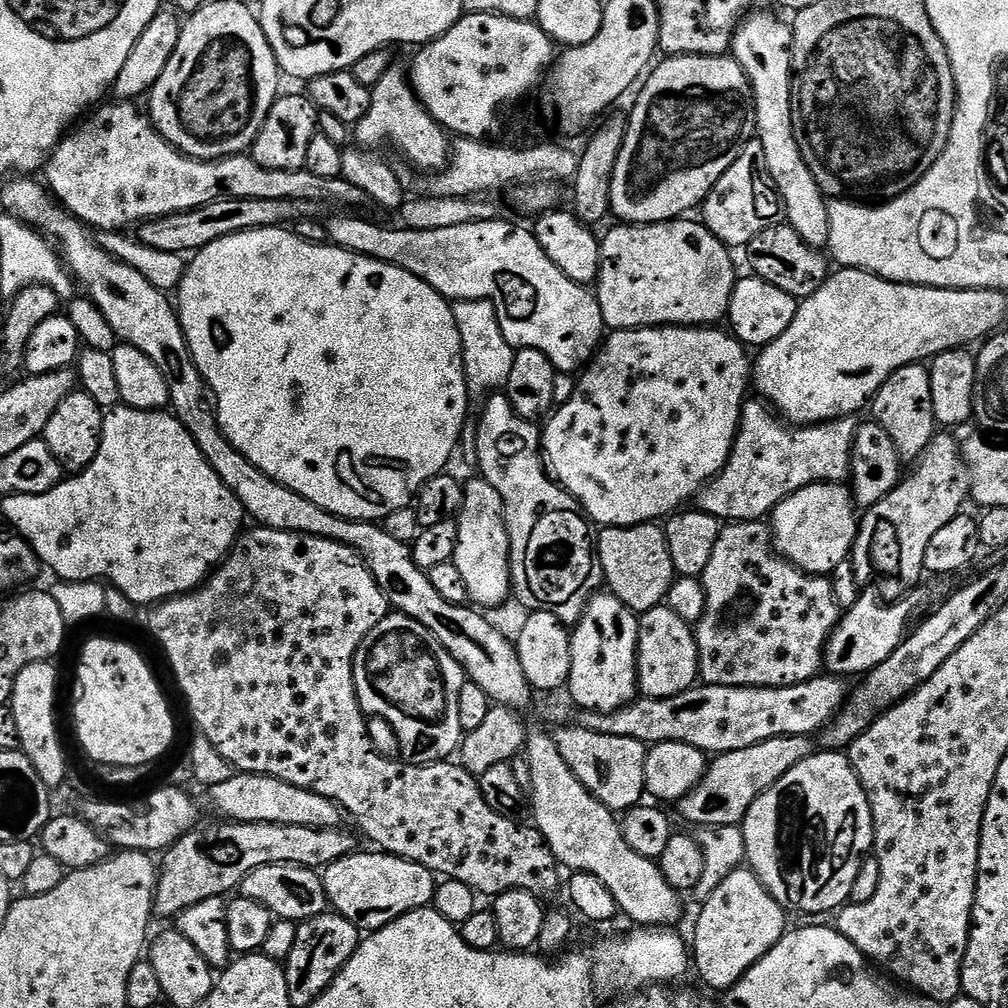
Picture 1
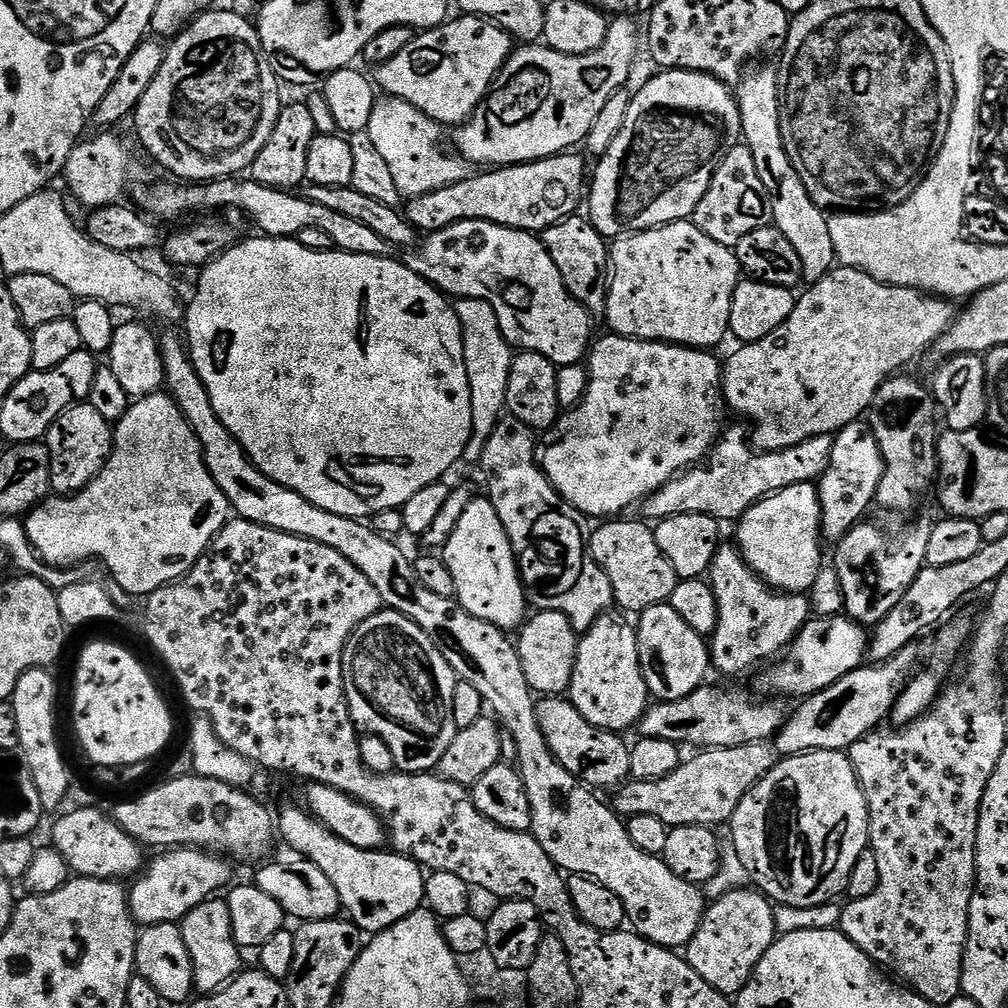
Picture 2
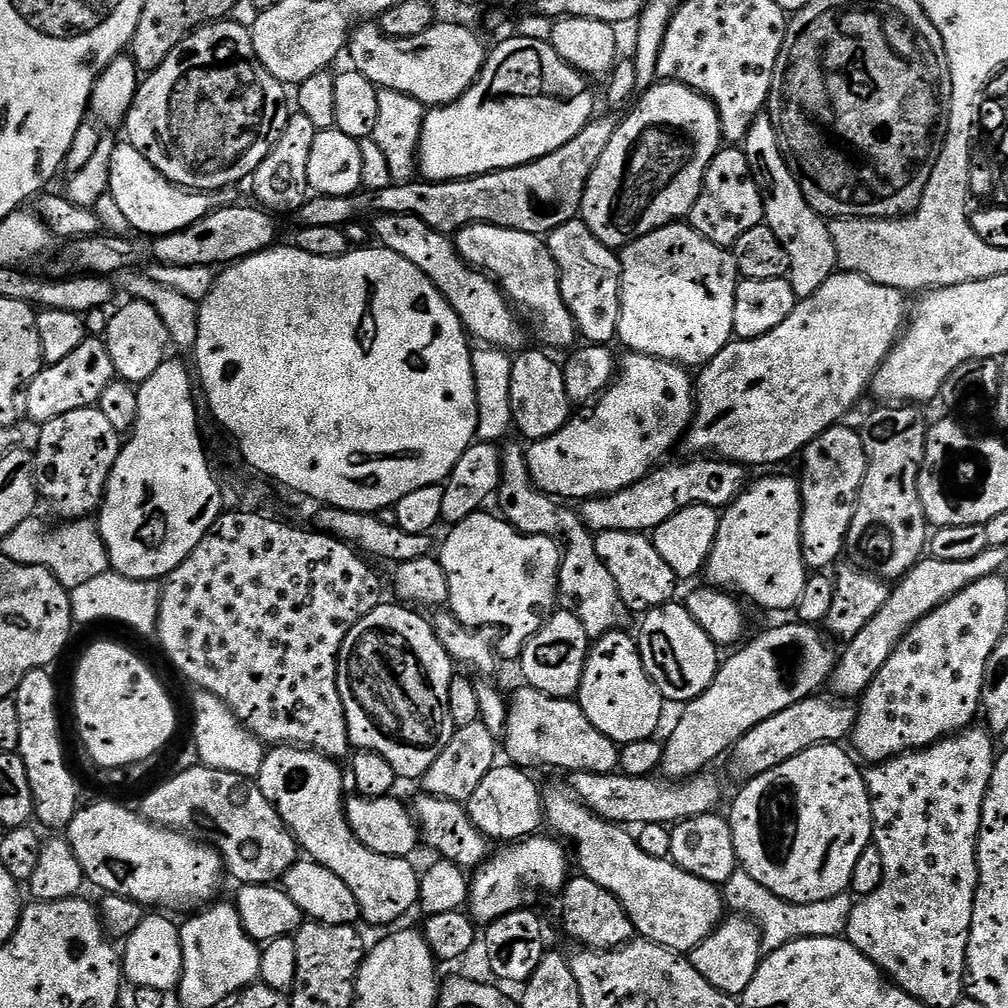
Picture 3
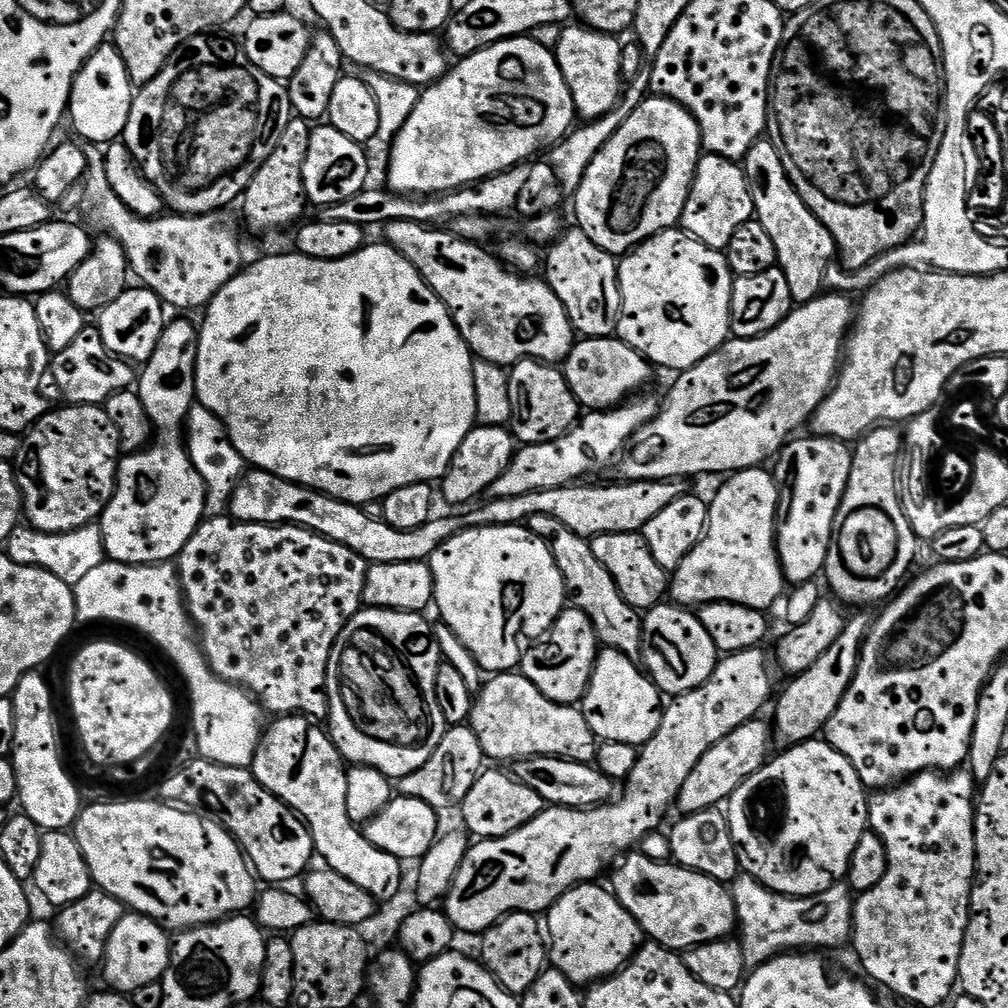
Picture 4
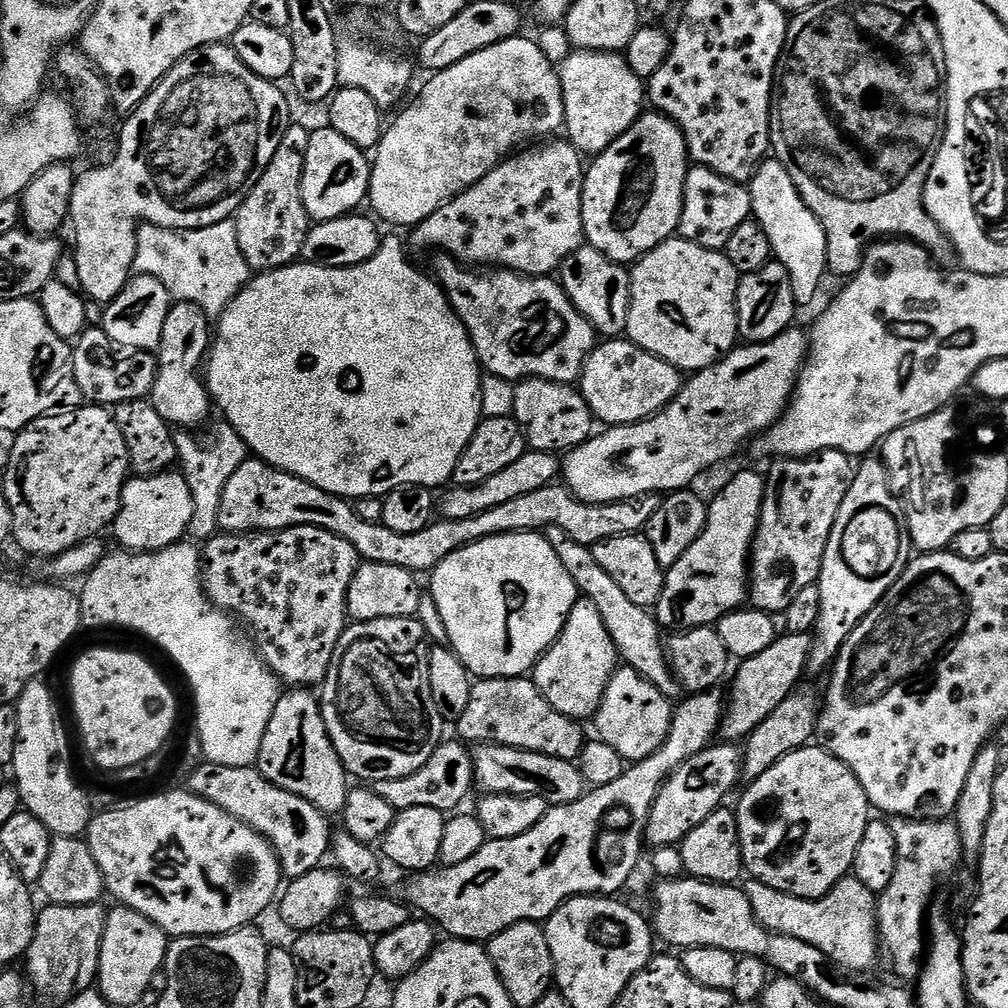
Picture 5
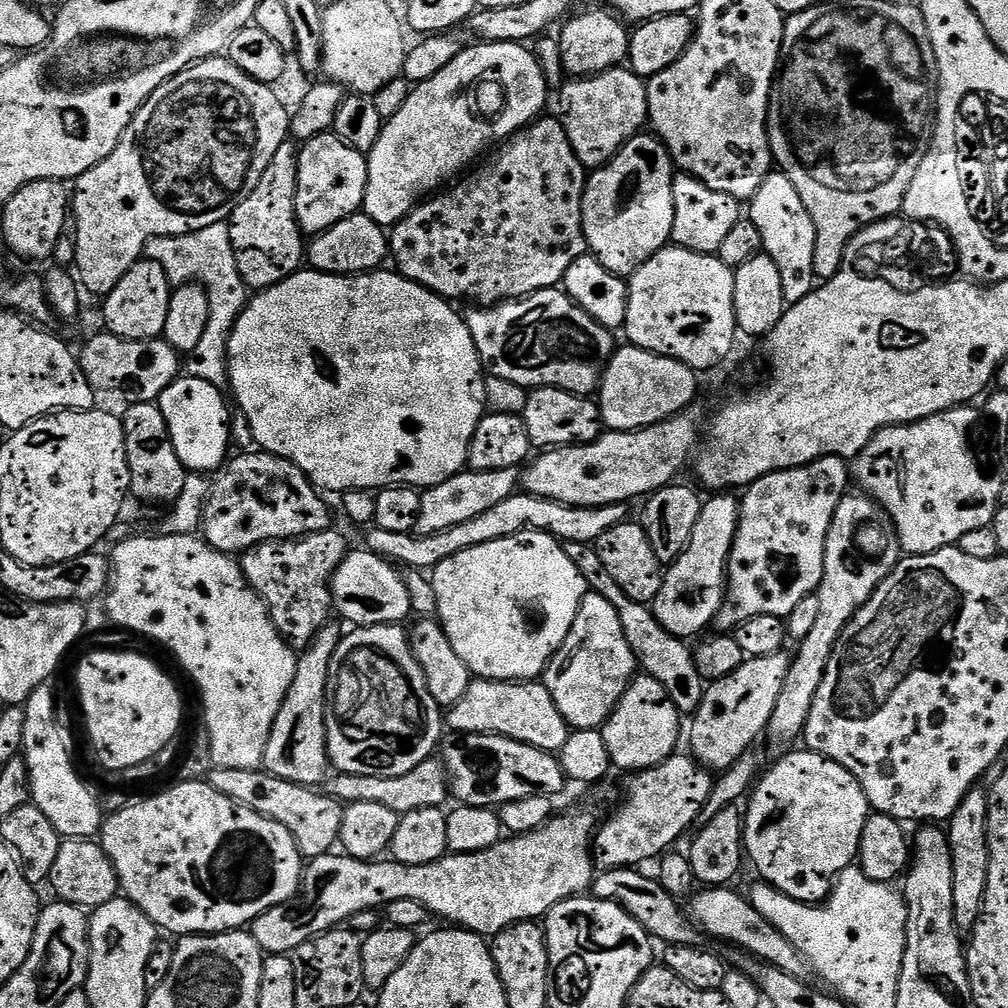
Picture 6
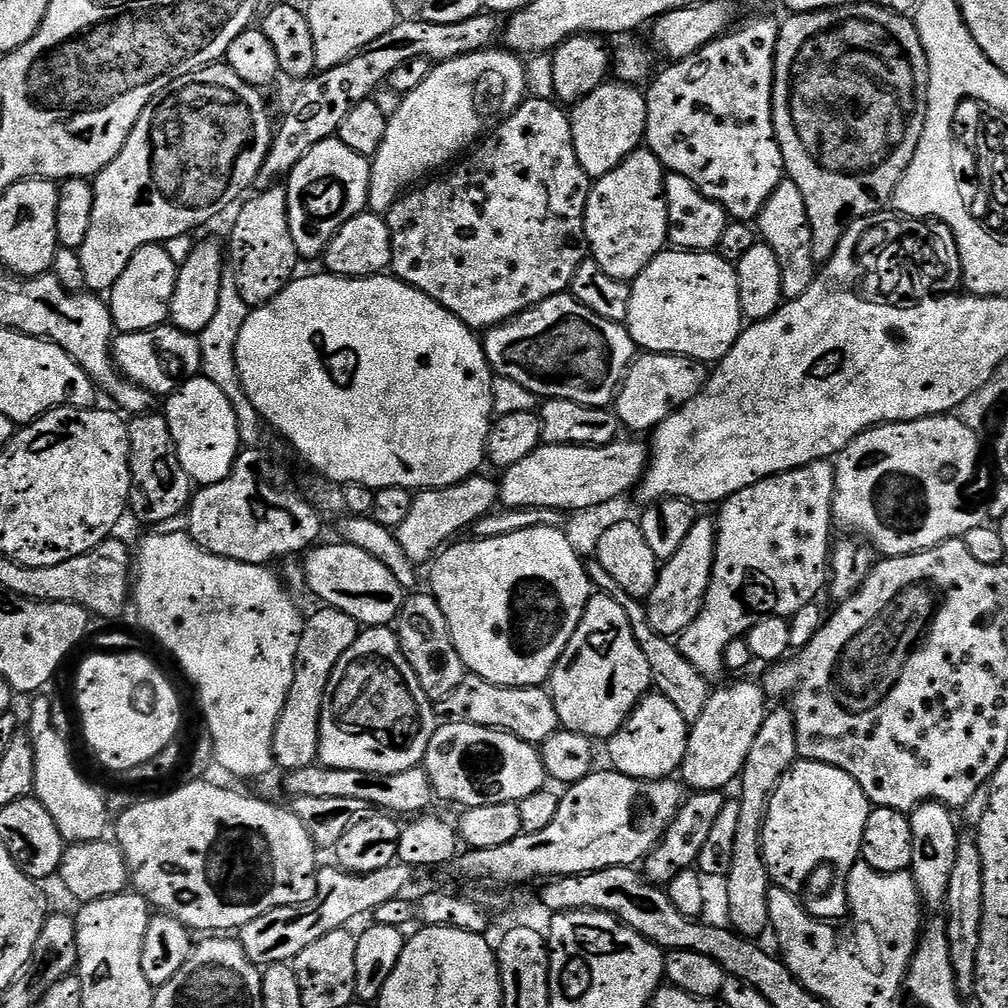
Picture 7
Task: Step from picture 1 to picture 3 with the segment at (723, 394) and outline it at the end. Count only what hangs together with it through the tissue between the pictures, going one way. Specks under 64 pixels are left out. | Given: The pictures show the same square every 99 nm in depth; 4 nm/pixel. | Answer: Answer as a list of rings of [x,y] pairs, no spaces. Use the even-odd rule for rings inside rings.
[[[629,351],[627,355],[622,360],[618,379],[609,384],[603,395],[591,405],[593,408],[589,416],[577,415],[566,426],[562,426],[558,434],[533,440],[527,445],[528,473],[532,483],[545,496],[559,498],[564,502],[583,502],[594,496],[609,496],[612,492],[626,490],[626,486],[634,486],[634,482],[653,471],[665,459],[663,456],[679,440],[681,443],[685,439],[696,414],[694,380],[688,377],[689,369],[670,360],[643,356],[640,352]]]

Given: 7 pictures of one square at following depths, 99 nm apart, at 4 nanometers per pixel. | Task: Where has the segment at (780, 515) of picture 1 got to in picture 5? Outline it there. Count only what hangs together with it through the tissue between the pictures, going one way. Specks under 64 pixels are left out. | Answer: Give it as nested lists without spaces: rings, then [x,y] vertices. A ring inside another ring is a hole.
[[[740,472],[708,504],[708,521],[702,534],[674,562],[672,568],[664,574],[664,589],[656,603],[654,615],[657,624],[664,630],[687,630],[690,628],[707,628],[715,625],[726,613],[734,612],[749,599],[750,553],[752,542],[756,539],[756,527],[760,525],[760,511],[764,501],[766,480],[756,472]]]

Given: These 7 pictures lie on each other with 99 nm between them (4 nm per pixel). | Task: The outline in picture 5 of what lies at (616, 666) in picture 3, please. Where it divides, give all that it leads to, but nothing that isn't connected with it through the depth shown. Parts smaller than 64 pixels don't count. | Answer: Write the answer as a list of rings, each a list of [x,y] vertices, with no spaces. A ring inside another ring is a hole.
[[[620,666],[610,678],[606,694],[594,717],[595,735],[606,742],[606,746],[614,746],[614,750],[618,750],[626,762],[645,760],[666,742],[673,711],[673,701],[665,698],[646,678],[642,678],[642,674],[633,668]]]

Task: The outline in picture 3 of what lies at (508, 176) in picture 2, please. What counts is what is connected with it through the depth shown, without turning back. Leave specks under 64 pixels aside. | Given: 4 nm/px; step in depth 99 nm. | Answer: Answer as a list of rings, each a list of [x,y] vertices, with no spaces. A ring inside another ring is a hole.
[[[600,116],[588,121],[587,126],[578,133],[566,146],[546,154],[529,164],[503,168],[497,172],[488,172],[485,176],[472,176],[468,180],[425,180],[413,179],[409,183],[395,183],[378,189],[376,192],[361,190],[355,196],[317,196],[313,195],[302,205],[298,213],[300,228],[310,226],[347,226],[359,221],[360,216],[375,218],[386,214],[406,214],[426,222],[436,232],[455,234],[468,224],[493,224],[510,230],[522,230],[535,236],[543,237],[558,226],[577,219],[581,215],[580,203],[584,201],[584,191],[588,185],[594,166],[598,166],[598,158],[602,158],[602,150],[610,146],[610,138],[614,138],[617,117]]]

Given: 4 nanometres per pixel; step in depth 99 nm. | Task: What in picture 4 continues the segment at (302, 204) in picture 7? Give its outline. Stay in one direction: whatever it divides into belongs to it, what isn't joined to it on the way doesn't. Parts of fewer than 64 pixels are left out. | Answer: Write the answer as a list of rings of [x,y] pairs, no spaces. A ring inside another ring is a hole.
[[[331,126],[313,127],[303,170],[305,197],[311,203],[313,200],[314,203],[320,204],[319,206],[331,206],[346,202],[364,191],[369,183],[368,156],[364,152],[367,151],[350,138],[346,138],[342,130],[334,130]]]

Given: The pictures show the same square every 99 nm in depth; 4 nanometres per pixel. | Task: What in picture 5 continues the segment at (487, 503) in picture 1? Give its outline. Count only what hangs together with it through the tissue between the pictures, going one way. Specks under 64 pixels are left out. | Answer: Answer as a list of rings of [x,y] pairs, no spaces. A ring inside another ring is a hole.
[[[511,532],[468,544],[438,562],[430,579],[430,595],[438,606],[438,614],[442,614],[442,622],[446,622],[448,644],[473,677],[485,680],[527,677],[546,649],[562,634],[566,618],[578,599],[574,578],[566,574],[562,558],[554,554],[554,546],[540,532]]]

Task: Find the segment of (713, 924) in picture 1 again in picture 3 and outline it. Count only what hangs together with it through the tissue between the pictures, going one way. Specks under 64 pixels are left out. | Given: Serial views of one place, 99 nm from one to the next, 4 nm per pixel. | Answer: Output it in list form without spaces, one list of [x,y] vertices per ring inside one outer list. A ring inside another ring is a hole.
[[[732,914],[720,921],[720,925],[705,940],[693,948],[690,959],[694,970],[722,994],[739,998],[746,986],[754,982],[754,974],[760,969],[762,959],[762,937],[760,925],[744,914]]]

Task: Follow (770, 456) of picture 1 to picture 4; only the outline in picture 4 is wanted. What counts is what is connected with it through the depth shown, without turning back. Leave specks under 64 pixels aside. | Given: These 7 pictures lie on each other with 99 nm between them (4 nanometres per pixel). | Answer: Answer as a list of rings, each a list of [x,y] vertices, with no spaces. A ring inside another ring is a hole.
[[[630,480],[619,482],[620,484],[588,483],[592,482],[567,484],[554,490],[538,490],[534,494],[518,494],[518,498],[489,499],[488,504],[481,503],[465,511],[468,513],[464,516],[463,527],[469,529],[507,524],[523,525],[535,516],[549,516],[562,522],[566,530],[574,530],[574,534],[590,542],[602,534],[643,533],[646,522],[657,517],[662,510],[666,510],[666,506],[670,506],[686,492],[686,488],[683,488],[685,485],[675,480]]]

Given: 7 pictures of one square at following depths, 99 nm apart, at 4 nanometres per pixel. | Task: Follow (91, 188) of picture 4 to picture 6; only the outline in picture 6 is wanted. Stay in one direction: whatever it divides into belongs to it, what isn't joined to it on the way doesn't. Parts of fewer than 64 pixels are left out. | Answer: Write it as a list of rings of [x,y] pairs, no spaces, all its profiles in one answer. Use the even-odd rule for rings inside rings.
[[[227,223],[206,226],[202,230],[194,230],[190,234],[181,236],[155,236],[146,242],[143,259],[158,262],[162,270],[166,270],[169,281],[199,282],[204,286],[204,292],[210,298],[210,318],[204,324],[202,338],[196,340],[196,345],[183,357],[182,372],[189,380],[198,382],[210,382],[220,392],[227,393],[230,385],[228,382],[228,343],[230,334],[242,314],[242,310],[248,305],[250,290],[245,286],[242,274],[238,274],[238,262],[234,262],[234,246],[230,246],[230,230]]]

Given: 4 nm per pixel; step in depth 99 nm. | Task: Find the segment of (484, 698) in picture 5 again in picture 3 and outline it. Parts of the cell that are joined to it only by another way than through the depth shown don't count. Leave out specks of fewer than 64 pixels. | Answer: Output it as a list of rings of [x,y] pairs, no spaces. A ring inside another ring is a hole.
[[[520,686],[508,700],[502,752],[511,763],[525,770],[531,769],[531,764],[545,764],[548,768],[561,768],[565,774],[612,774],[620,762],[620,748],[586,718],[575,699],[547,696],[527,686]]]

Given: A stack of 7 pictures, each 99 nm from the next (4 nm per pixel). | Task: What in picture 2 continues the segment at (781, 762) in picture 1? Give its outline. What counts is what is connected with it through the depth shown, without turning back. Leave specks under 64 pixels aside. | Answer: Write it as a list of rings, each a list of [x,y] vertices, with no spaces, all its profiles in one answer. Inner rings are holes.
[[[771,743],[747,744],[746,746],[734,746],[733,748],[706,748],[695,753],[693,760],[685,759],[666,778],[654,782],[642,782],[629,779],[623,786],[615,789],[611,807],[617,816],[631,818],[650,814],[654,818],[662,818],[662,822],[671,827],[678,826],[702,826],[712,828],[716,824],[727,825],[732,819],[734,810],[738,810],[738,802],[746,798],[749,790],[763,778],[770,774],[770,770],[778,762],[778,753]]]

